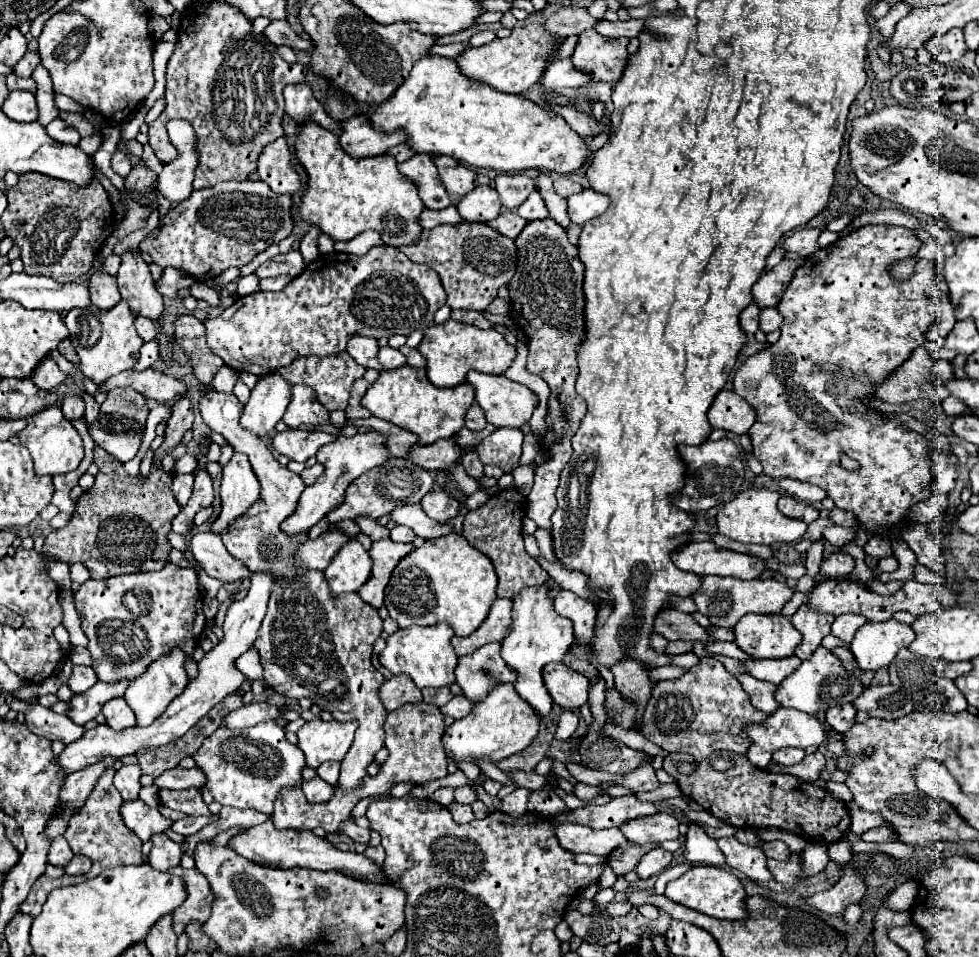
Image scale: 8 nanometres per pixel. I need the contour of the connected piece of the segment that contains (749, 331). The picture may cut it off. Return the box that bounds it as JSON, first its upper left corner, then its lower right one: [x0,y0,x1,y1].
[740,303,760,335]

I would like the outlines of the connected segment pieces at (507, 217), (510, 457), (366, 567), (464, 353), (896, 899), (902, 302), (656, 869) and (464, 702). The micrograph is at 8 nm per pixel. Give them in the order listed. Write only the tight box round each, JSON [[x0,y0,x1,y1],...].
[[488,211,526,239],[476,429,524,473],[324,541,372,593],[418,319,516,387],[886,881,918,911],[734,225,938,535],[636,847,672,879],[440,697,472,719]]

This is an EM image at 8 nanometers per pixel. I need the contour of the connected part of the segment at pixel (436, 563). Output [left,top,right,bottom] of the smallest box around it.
[384,533,498,635]

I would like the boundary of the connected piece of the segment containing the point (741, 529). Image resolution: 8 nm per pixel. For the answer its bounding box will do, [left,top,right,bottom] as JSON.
[716,489,808,545]

